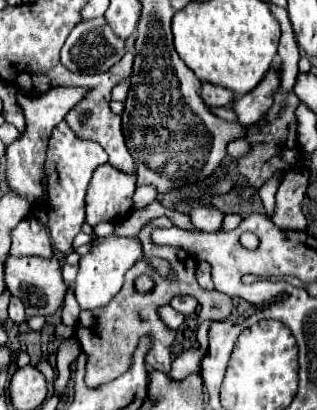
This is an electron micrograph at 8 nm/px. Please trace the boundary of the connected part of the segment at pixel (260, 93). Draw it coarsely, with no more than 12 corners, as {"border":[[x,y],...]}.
{"border":[[280,63],[234,101],[242,125],[256,123],[268,113],[280,89]]}

